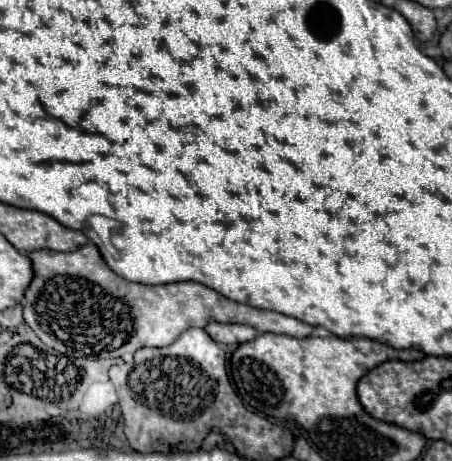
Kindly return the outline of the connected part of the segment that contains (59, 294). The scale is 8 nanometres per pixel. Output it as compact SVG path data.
M94 243L74 253L40 249L28 253L28 257L36 275L24 295L24 319L44 345L74 359L112 359L126 353L134 355L142 347L166 347L186 329L206 327L210 321L244 323L262 333L282 333L298 339L312 335L314 329L294 317L230 301L202 283L142 285L124 281L106 265Z

